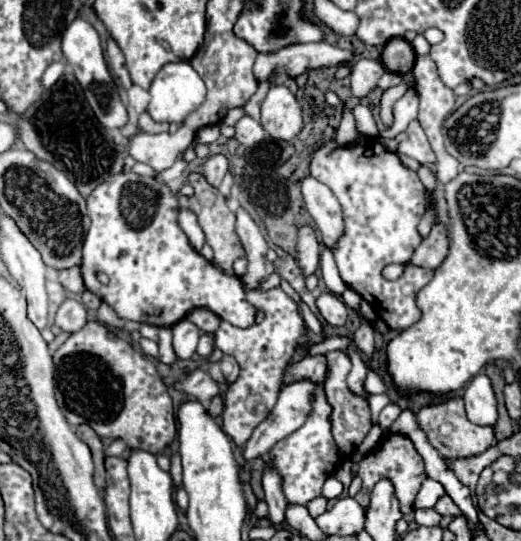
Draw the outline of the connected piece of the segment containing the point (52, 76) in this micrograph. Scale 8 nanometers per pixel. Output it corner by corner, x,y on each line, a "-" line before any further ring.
60,63
51,64
42,76
42,85
46,89
52,88
62,77
62,72
64,72
64,67

